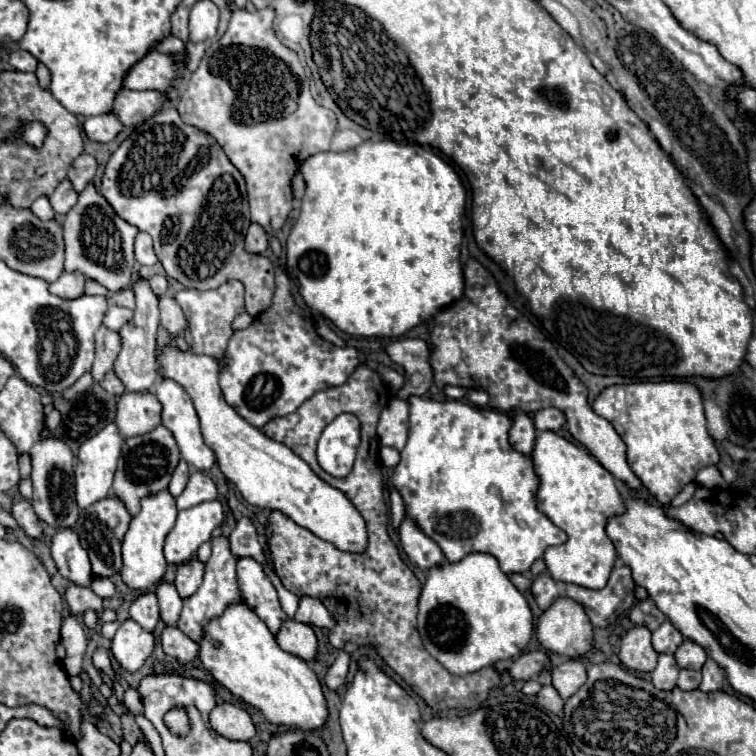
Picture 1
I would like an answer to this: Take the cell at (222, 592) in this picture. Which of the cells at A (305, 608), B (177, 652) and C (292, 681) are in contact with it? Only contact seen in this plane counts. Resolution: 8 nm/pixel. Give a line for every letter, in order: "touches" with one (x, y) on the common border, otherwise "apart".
A: apart
B: touches (187, 635)
C: touches (218, 617)

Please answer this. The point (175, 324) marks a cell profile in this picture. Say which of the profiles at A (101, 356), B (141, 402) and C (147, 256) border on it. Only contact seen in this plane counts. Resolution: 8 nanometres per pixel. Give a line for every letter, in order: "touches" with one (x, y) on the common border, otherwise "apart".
A: apart
B: apart
C: apart

